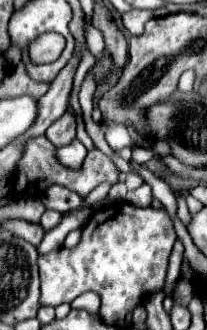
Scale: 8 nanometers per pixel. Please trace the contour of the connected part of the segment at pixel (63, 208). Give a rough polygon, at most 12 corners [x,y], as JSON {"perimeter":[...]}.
{"perimeter":[[50,186],[42,198],[46,208],[68,212],[84,198],[68,188]]}

